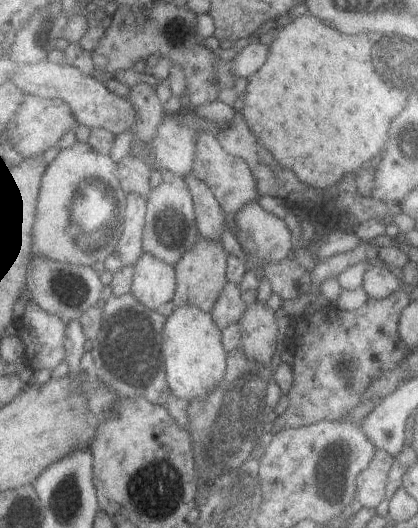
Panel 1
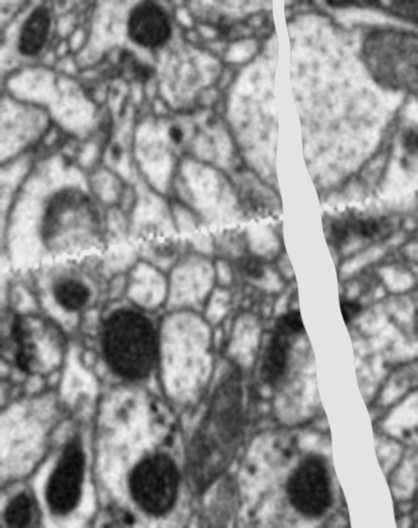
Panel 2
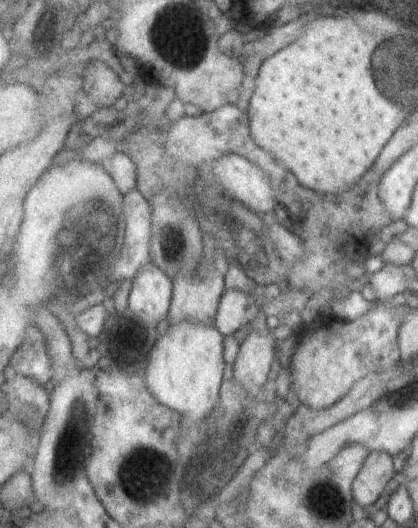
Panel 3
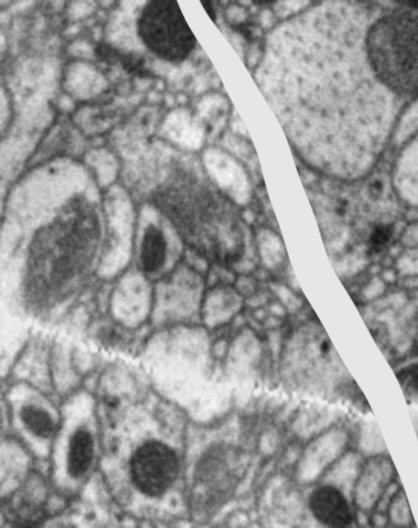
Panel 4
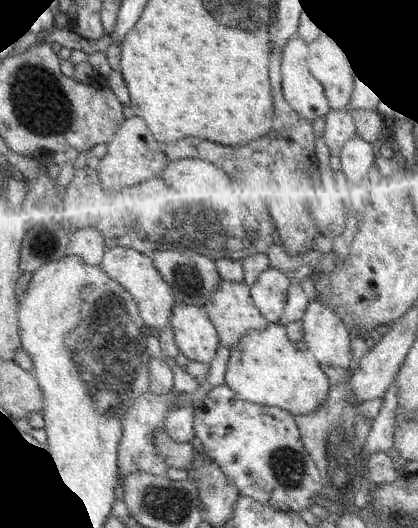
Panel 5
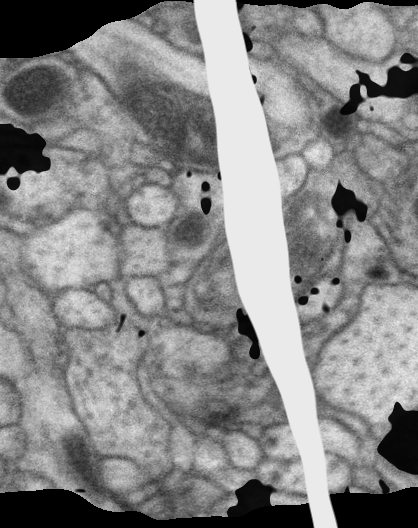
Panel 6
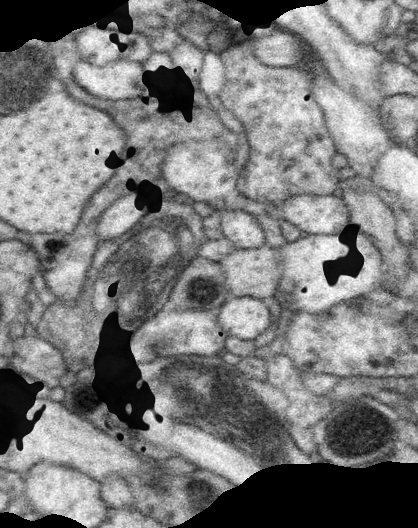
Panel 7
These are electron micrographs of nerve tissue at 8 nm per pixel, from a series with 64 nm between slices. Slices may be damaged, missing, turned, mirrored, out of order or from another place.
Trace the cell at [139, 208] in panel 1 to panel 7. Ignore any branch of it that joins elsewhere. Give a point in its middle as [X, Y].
[172, 331]

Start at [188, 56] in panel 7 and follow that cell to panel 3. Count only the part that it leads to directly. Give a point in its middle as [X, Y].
[389, 281]

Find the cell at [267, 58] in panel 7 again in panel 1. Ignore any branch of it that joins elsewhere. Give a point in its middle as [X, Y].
[417, 326]

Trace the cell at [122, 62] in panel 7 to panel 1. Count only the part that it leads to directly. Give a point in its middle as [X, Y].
[414, 144]

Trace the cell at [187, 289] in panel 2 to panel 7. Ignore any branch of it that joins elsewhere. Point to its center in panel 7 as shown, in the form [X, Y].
[257, 271]

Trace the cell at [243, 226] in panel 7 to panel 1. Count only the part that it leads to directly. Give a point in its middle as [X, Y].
[229, 308]

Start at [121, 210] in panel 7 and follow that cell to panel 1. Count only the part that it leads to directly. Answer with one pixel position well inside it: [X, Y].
[231, 181]

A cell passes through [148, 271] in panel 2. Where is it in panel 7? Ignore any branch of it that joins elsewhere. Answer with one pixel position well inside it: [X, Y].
[248, 317]

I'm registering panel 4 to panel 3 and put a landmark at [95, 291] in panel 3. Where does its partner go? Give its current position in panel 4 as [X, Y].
[76, 291]

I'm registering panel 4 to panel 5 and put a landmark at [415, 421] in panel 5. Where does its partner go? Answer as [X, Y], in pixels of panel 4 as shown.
[284, 506]

